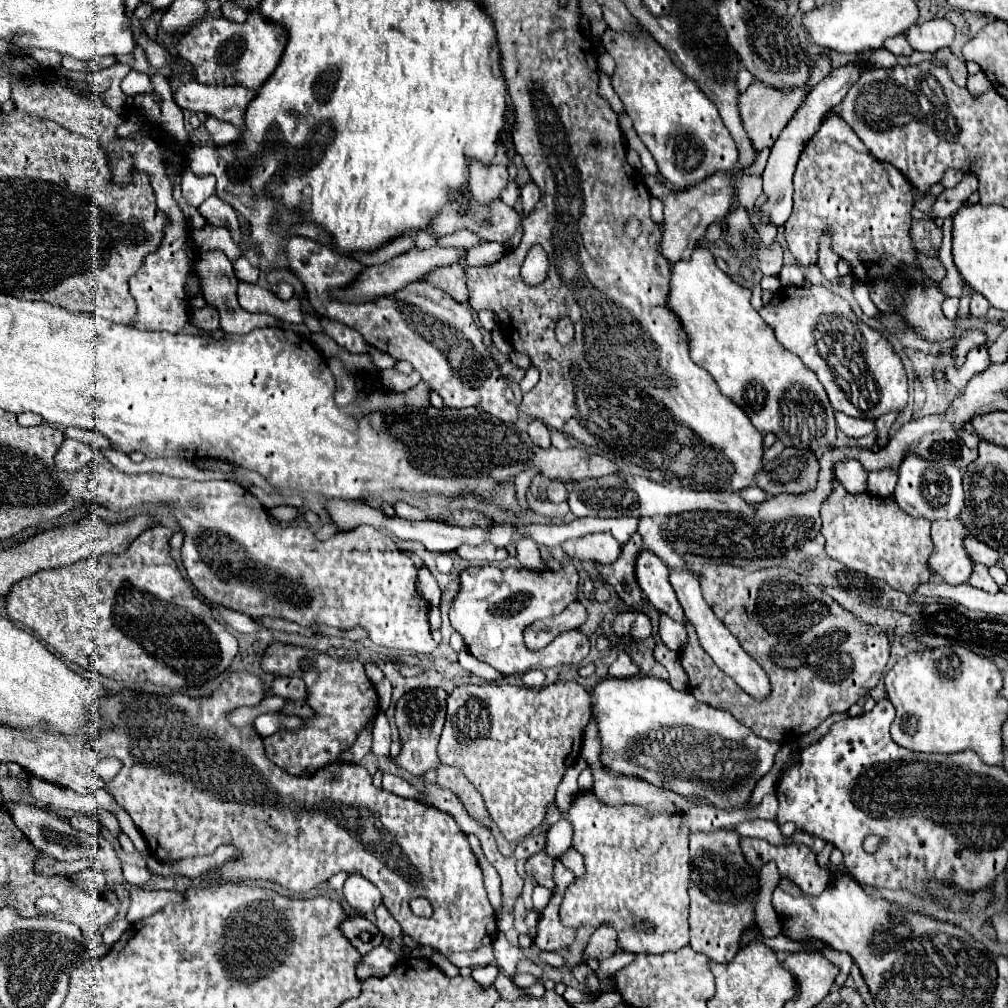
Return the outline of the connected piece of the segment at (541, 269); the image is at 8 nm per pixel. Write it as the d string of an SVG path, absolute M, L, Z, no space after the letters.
M531 246L521 268L521 276L528 285L540 284L547 277L548 257L541 246Z

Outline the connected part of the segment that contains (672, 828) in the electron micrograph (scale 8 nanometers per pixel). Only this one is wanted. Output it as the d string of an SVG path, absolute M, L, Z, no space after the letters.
M579 792L573 802L571 802L571 808L569 808L569 814L567 818L571 820L573 824L573 848L579 850L583 854L583 860L585 860L585 868L587 868L587 876L583 880L575 880L567 892L565 892L565 898L561 902L561 922L565 926L571 926L571 928L577 928L577 926L599 926L599 924L613 924L619 932L619 948L627 950L627 952L633 952L633 954L659 954L659 952L667 952L667 950L679 950L683 946L689 944L689 924L687 924L687 916L689 916L689 896L687 896L687 884L689 884L689 852L687 852L687 830L681 828L681 816L679 814L673 814L673 816L667 816L667 814L653 814L649 816L645 810L639 810L637 806L619 806L619 808L613 808L613 806L607 806L603 802L599 802L595 798L595 794L591 792Z

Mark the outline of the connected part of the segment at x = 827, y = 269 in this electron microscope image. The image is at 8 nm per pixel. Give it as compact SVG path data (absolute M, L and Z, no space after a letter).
M823 238L821 242L821 250L819 250L819 268L825 276L827 282L835 284L837 278L839 278L839 272L837 272L837 262L839 262L839 256L831 252L831 246L829 246L829 238Z

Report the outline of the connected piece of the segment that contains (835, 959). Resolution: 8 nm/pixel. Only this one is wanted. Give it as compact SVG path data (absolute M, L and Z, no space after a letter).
M826 945L826 947L821 950L821 953L826 959L828 959L834 966L836 966L840 970L831 988L831 994L833 990L839 990L839 988L842 988L843 984L847 980L850 968L852 967L854 962L848 954L836 951L828 945Z

